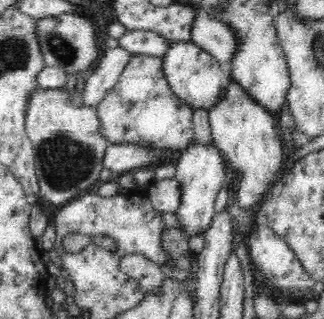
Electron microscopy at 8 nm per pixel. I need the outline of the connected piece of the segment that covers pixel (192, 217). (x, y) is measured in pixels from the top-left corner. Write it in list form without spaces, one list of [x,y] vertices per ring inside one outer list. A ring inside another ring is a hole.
[[[192,142],[187,146],[183,153],[179,153],[177,156],[176,174],[177,182],[179,182],[179,188],[181,188],[181,205],[179,205],[179,221],[181,221],[181,231],[187,233],[189,237],[197,235],[201,236],[203,231],[211,226],[211,219],[215,217],[215,198],[219,189],[223,187],[223,183],[226,180],[230,180],[230,176],[227,175],[229,168],[225,166],[225,158],[221,158],[221,152],[217,150],[217,146],[214,144],[203,145],[195,144]]]

